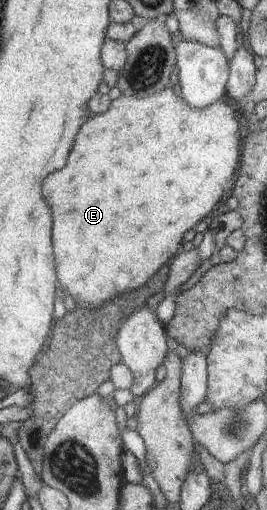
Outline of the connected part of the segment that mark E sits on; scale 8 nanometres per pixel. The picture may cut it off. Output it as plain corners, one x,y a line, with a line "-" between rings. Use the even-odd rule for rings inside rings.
165,88
157,95
151,97
129,97
121,94
112,101
111,109
107,113
89,115
87,125
79,131
79,137
75,141
75,149
71,153
71,161
65,169
55,171
51,177
47,177
43,185
43,193
47,201
51,201
51,207
55,209
55,229
53,229
53,241
55,241
55,253
57,253
57,265
59,265
59,281
63,289
67,289
75,301
87,305
87,307
101,307
109,305
117,297
127,292
134,292
142,288
152,278
157,269
167,263
177,247
181,245
181,235
191,229
201,219
207,219
211,213
215,213
219,207
223,207
223,199
232,187
234,176
239,165
239,135
241,126
239,117
229,103
215,101
203,109
189,107
173,89

